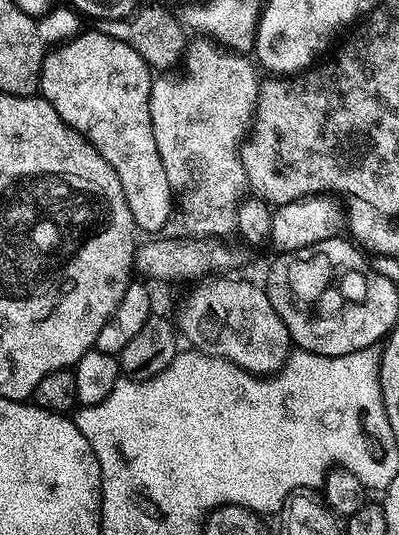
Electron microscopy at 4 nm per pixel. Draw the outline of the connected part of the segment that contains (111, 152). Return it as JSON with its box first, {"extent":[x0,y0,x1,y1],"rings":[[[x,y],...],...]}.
{"extent":[38,29,174,233],"rings":[[[84,29],[73,39],[53,46],[45,54],[44,64],[40,70],[40,86],[38,91],[46,102],[54,105],[58,117],[62,117],[62,121],[66,121],[66,125],[70,125],[79,135],[86,136],[88,142],[94,145],[94,149],[98,149],[98,153],[102,153],[102,157],[106,157],[106,161],[114,169],[114,173],[118,173],[118,181],[122,181],[122,193],[126,193],[126,205],[130,205],[130,213],[134,217],[137,228],[141,232],[152,231],[148,233],[160,233],[163,232],[160,230],[167,225],[168,218],[174,215],[174,200],[172,190],[170,189],[170,181],[166,181],[166,169],[162,169],[162,157],[158,157],[158,145],[154,141],[154,129],[152,128],[152,118],[150,117],[150,93],[152,92],[153,78],[153,72],[146,61],[130,45],[122,42],[122,40],[115,39],[113,36],[108,36],[102,29],[96,29],[96,31]]]}

